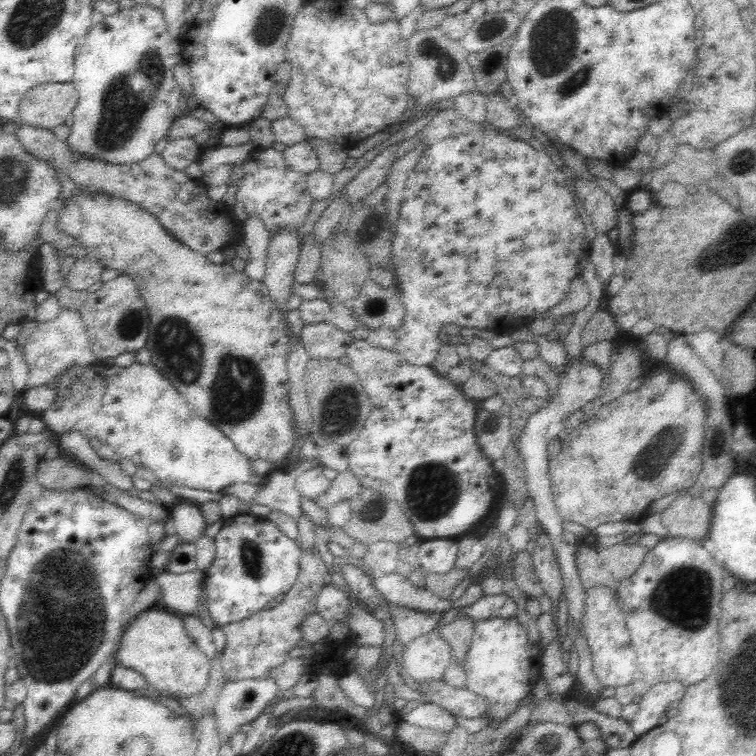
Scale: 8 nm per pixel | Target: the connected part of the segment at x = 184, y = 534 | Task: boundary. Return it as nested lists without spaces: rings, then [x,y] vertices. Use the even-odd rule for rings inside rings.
[[[178,500],[170,506],[170,518],[175,524],[175,533],[179,543],[194,544],[204,535],[207,524],[198,504]]]

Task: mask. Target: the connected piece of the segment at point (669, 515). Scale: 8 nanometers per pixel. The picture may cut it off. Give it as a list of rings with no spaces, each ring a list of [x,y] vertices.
[[[686,493],[677,495],[661,513],[668,536],[700,540],[710,530],[713,509],[702,496]]]

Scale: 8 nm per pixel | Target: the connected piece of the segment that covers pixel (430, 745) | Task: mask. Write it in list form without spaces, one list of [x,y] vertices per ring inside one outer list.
[[[396,720],[395,735],[414,752],[438,751],[449,738],[448,733],[422,728],[404,720]]]

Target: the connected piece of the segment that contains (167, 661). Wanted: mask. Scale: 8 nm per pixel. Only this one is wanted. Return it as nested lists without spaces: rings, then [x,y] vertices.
[[[158,605],[142,612],[129,622],[123,633],[120,648],[113,659],[122,666],[139,672],[150,688],[158,688],[164,694],[186,698],[200,692],[208,682],[211,659],[196,647],[183,623],[183,615],[168,612]]]

